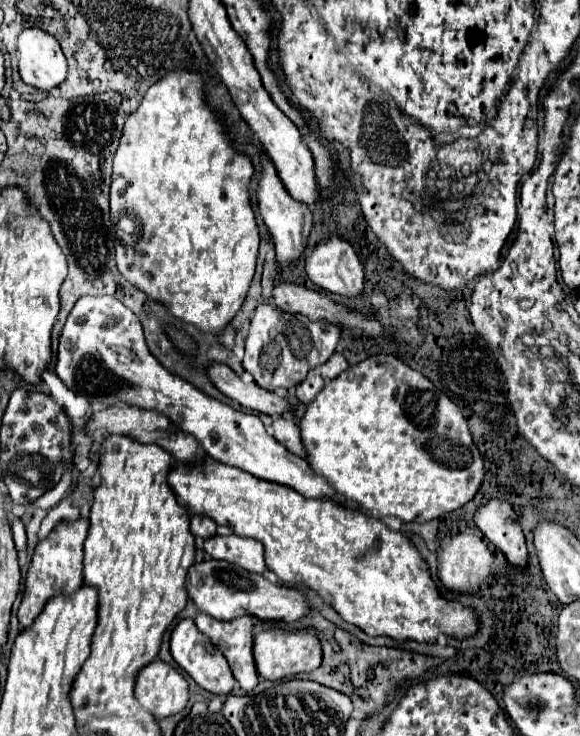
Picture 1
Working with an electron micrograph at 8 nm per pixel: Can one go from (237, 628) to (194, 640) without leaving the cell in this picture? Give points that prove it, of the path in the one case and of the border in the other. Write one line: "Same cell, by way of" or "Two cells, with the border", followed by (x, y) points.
Two cells, with the border (193, 619), (197, 629), (203, 635), (206, 635), (209, 641), (223, 653), (237, 685)

